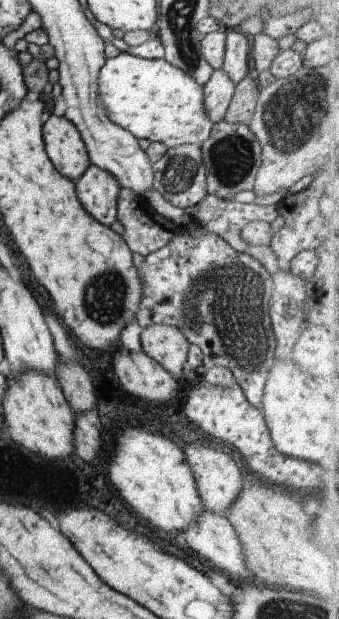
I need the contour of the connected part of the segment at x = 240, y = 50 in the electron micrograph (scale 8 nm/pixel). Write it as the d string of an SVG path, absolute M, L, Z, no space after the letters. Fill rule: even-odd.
M233 31L227 35L225 56L221 70L238 85L248 74L248 50L251 38Z

